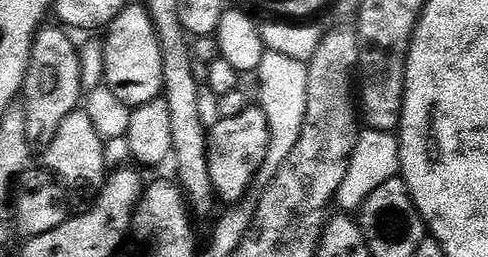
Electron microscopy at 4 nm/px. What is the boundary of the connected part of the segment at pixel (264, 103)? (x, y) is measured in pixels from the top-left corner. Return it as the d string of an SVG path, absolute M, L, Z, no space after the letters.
M263 51L256 77L261 84L259 107L268 116L269 150L259 170L259 179L267 182L285 162L292 148L298 142L308 104L308 64L292 59L283 51Z

